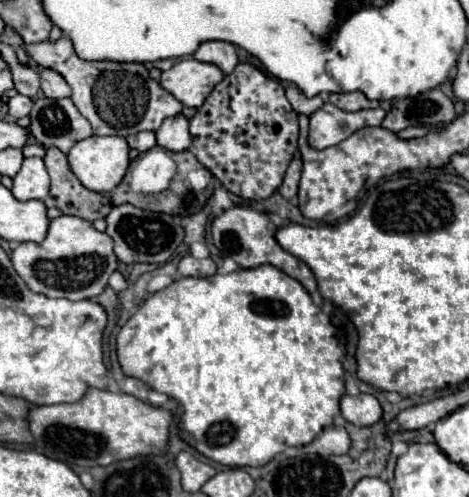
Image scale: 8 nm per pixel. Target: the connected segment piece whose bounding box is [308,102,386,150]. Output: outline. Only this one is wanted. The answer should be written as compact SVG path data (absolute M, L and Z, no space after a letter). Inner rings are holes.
M326 102L318 112L310 116L310 136L308 136L310 146L322 150L322 148L340 144L360 128L380 126L384 116L386 116L384 108L344 112L334 104Z

